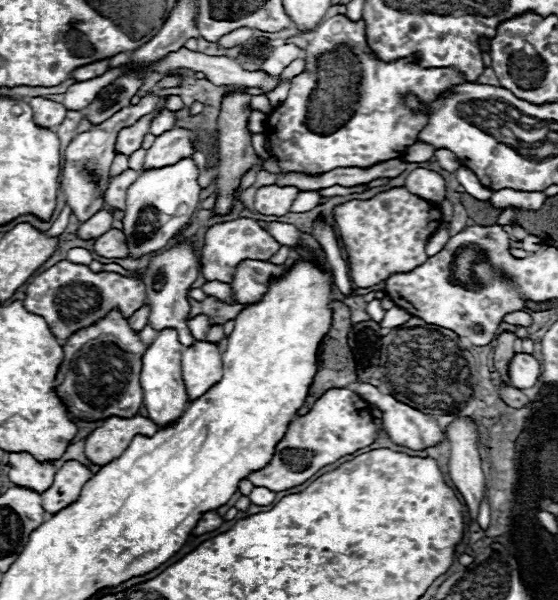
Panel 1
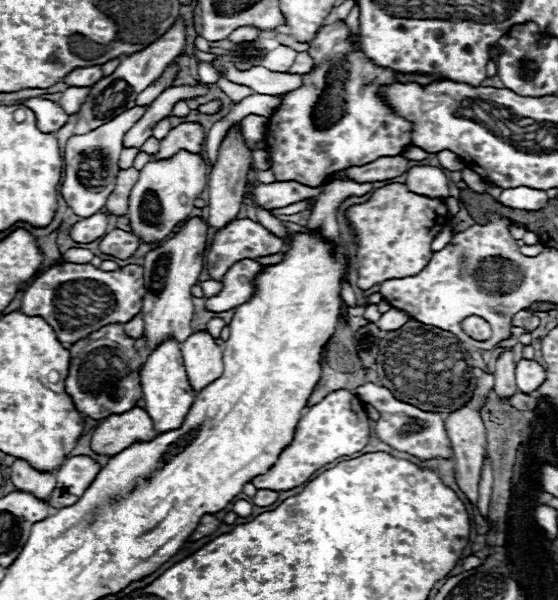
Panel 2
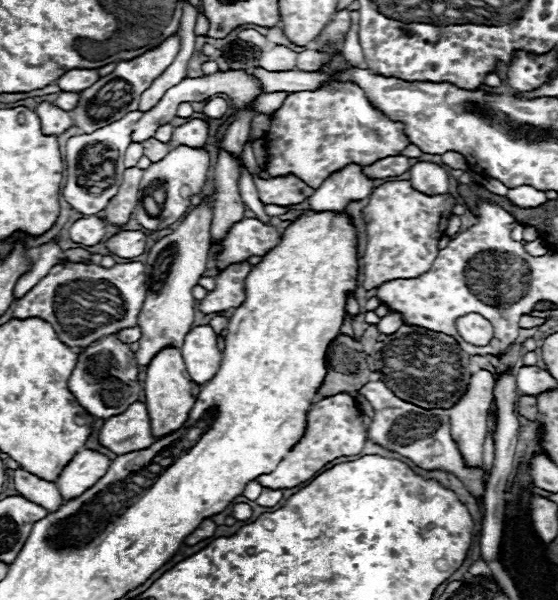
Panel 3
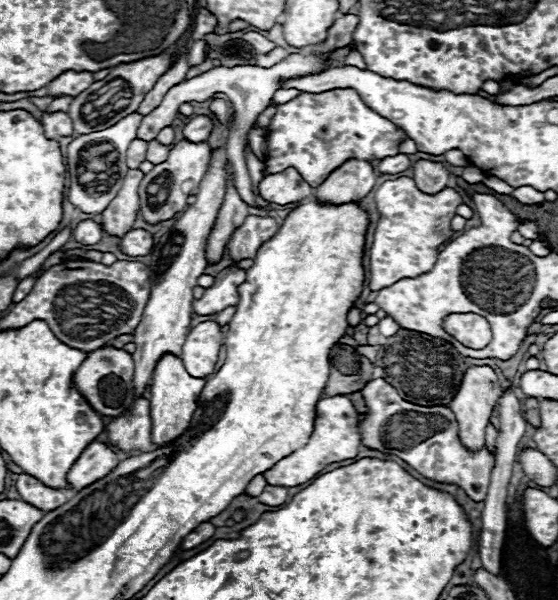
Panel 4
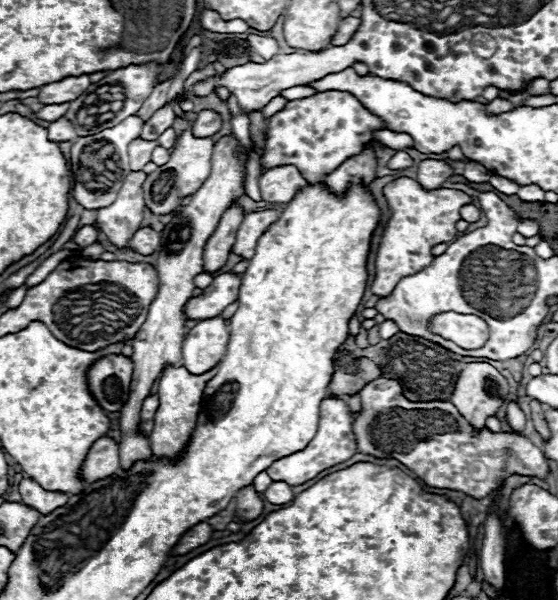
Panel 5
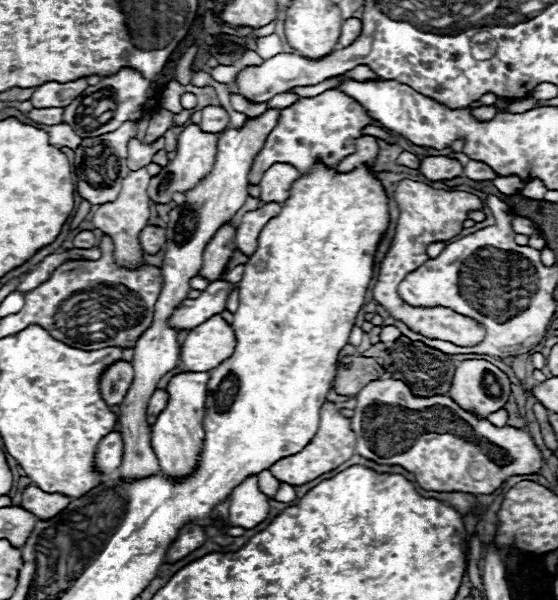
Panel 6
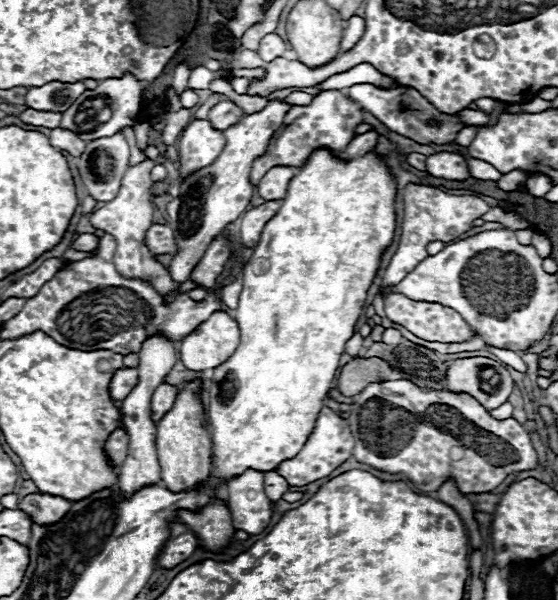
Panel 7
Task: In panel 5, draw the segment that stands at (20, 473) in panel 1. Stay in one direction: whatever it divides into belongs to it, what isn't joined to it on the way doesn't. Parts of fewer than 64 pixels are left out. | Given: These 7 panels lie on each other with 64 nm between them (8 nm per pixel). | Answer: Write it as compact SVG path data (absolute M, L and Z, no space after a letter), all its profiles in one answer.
M24 478L18 484L18 488L20 488L20 494L22 494L22 504L34 508L42 516L46 516L46 514L54 512L56 508L64 506L70 498L68 494L62 494L62 492L48 492L30 478Z

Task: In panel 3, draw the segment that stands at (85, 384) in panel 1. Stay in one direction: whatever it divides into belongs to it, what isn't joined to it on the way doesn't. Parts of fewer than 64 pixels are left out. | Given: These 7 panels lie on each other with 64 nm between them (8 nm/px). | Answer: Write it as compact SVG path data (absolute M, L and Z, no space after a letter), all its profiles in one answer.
M116 334L108 336L106 340L98 340L98 344L92 344L90 348L80 350L78 364L70 376L70 392L74 392L76 400L94 418L106 420L110 416L122 414L130 404L134 404L142 396L134 352L128 348L128 344L122 344Z

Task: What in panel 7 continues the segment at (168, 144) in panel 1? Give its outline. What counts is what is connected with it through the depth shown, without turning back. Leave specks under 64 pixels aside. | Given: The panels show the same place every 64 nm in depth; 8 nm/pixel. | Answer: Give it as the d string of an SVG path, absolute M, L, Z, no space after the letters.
M232 100L220 102L220 104L214 106L214 108L210 110L210 114L208 114L208 120L214 124L214 128L222 128L222 130L234 126L234 124L240 122L242 118L244 118L244 110L242 110L238 104L234 104Z

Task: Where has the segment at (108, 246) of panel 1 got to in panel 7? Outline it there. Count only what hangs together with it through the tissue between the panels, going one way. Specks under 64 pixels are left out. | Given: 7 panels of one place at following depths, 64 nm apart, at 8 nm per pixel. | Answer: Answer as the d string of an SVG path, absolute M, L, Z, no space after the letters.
M164 224L150 226L150 230L146 232L146 246L154 254L176 254L178 252L174 232L170 230L170 226L164 226Z

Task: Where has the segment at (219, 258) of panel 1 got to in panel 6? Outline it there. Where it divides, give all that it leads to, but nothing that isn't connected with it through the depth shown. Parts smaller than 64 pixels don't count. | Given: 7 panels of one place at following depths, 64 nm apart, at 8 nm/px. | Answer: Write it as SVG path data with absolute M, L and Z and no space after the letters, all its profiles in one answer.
M266 202L262 208L258 210L250 210L242 216L242 222L238 226L236 232L236 246L238 250L242 250L244 254L252 254L256 250L256 242L258 236L262 232L262 228L266 226L266 222L274 216L278 216L280 212L280 204L278 202Z

